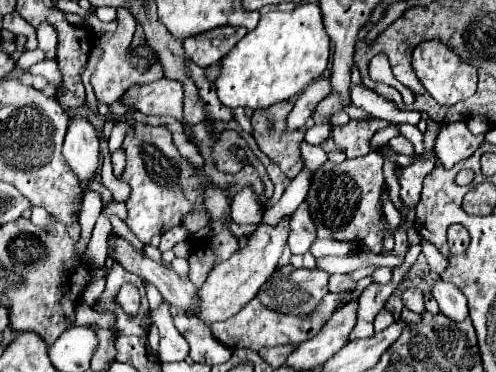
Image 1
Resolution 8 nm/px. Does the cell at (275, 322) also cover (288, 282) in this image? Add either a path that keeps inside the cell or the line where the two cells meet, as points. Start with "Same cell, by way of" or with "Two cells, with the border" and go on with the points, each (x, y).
Two cells, with the border (257, 297), (266, 308), (274, 312), (281, 312), (283, 315), (309, 316), (317, 310), (324, 296), (327, 296), (331, 291)

